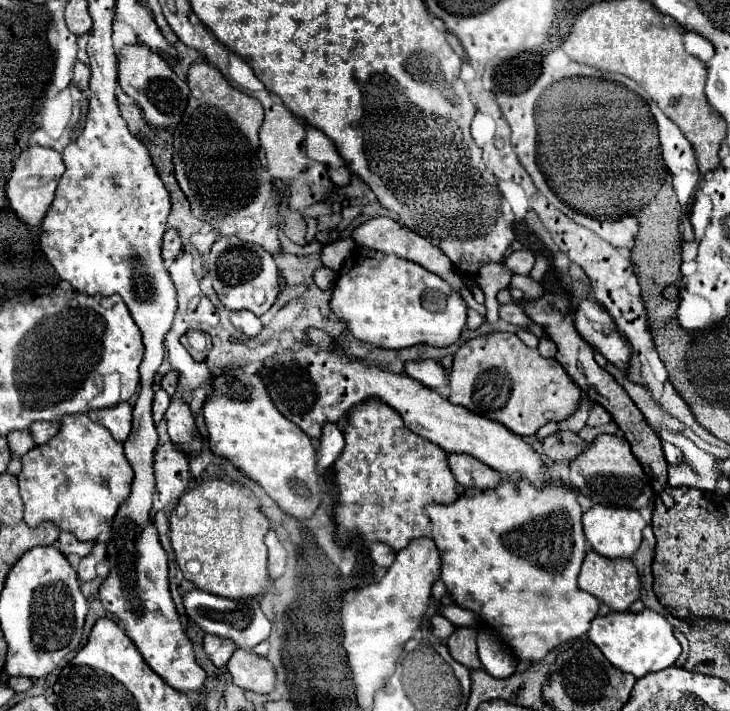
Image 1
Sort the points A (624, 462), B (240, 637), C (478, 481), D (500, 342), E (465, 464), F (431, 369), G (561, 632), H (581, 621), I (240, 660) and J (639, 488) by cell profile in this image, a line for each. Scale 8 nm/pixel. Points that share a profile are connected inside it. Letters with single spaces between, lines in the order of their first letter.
A J
B
C E
D
F
G H
I

